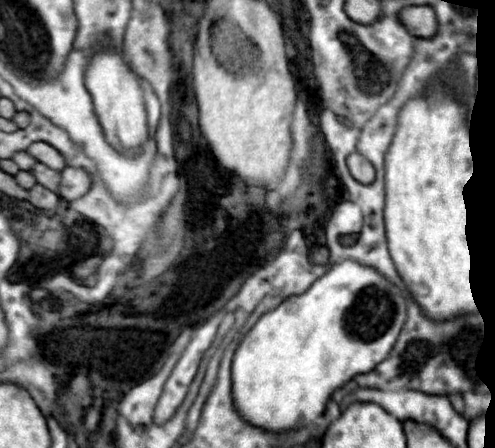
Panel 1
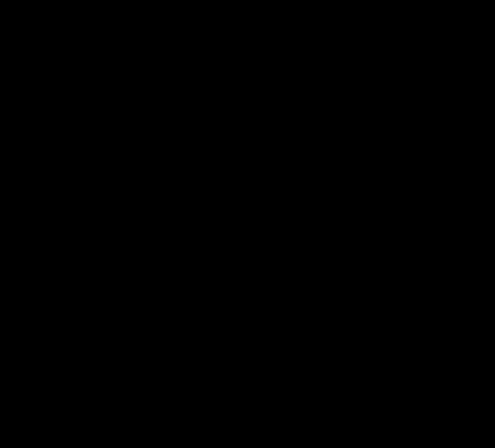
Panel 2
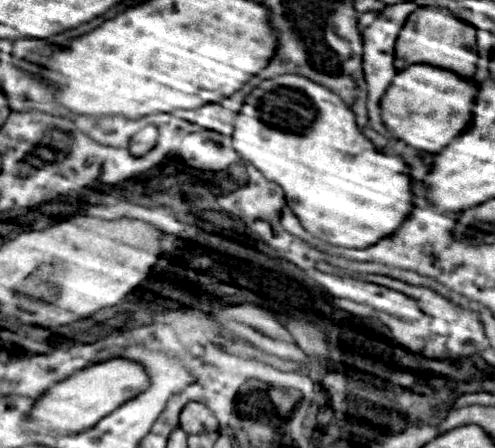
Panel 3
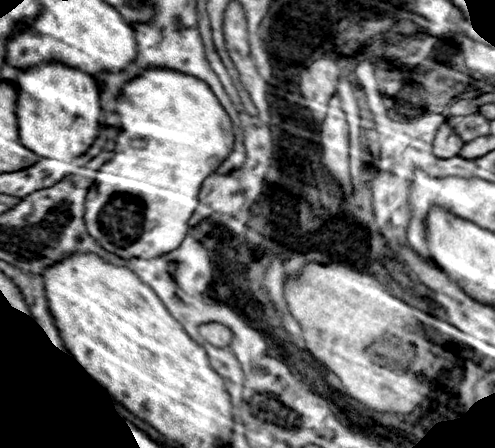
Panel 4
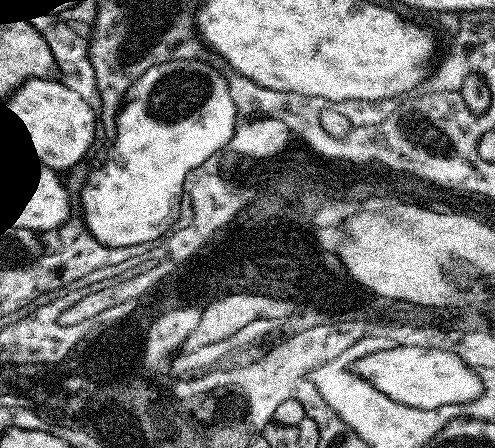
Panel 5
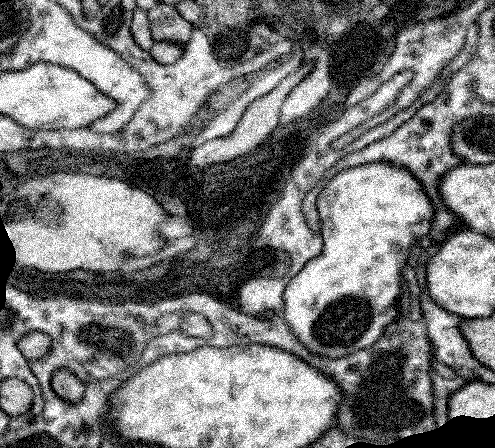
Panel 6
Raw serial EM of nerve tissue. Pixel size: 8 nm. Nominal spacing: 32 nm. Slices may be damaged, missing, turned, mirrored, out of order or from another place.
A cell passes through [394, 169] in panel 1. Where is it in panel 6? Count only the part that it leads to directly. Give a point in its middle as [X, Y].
[249, 403]

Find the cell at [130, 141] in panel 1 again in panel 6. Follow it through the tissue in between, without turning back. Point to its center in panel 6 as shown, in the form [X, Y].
[50, 96]

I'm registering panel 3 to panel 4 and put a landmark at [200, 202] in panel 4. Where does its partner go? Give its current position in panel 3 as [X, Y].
[262, 177]

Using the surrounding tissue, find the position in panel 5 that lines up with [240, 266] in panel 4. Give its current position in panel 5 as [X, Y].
[288, 185]

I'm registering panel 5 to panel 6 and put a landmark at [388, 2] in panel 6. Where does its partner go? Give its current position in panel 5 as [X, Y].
[63, 391]

